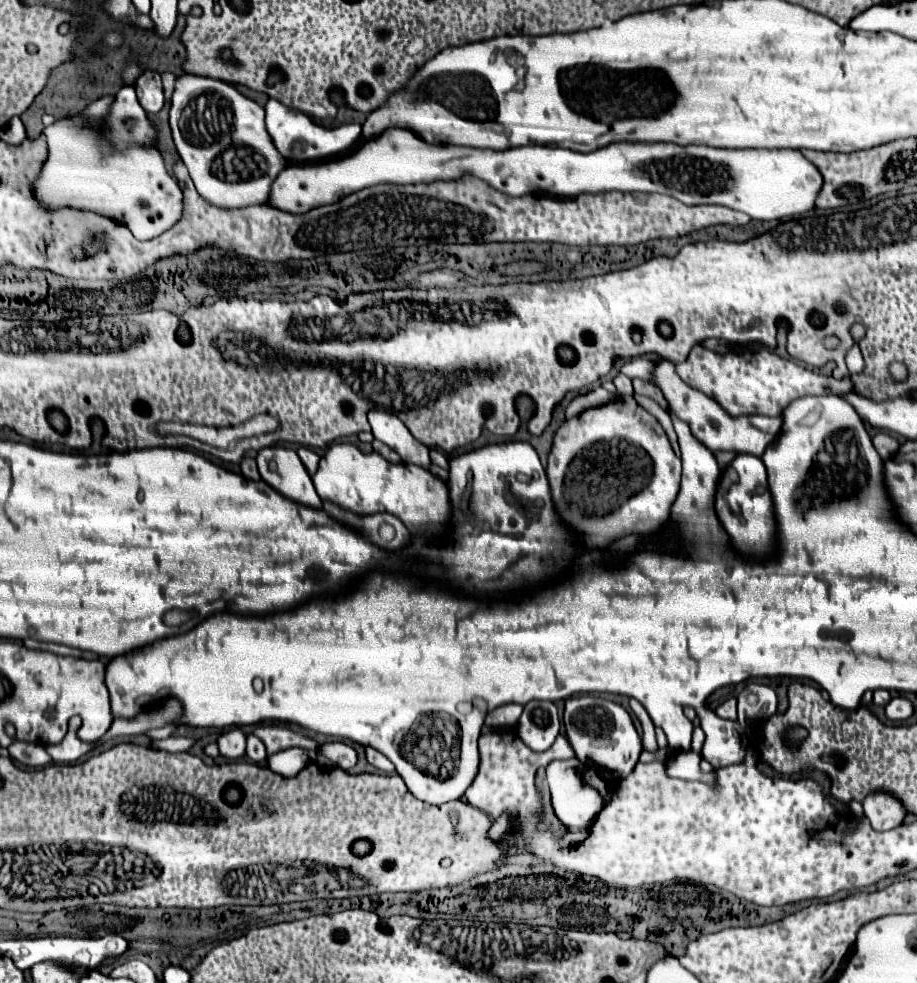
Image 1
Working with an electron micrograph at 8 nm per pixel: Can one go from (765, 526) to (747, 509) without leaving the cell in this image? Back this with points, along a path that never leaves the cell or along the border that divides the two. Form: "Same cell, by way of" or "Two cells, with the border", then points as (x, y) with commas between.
Same cell, by way of (764, 527)

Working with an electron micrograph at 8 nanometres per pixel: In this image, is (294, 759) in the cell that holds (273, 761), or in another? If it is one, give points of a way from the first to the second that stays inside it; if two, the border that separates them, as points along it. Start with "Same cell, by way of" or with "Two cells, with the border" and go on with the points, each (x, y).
Same cell, by way of (284, 761)

